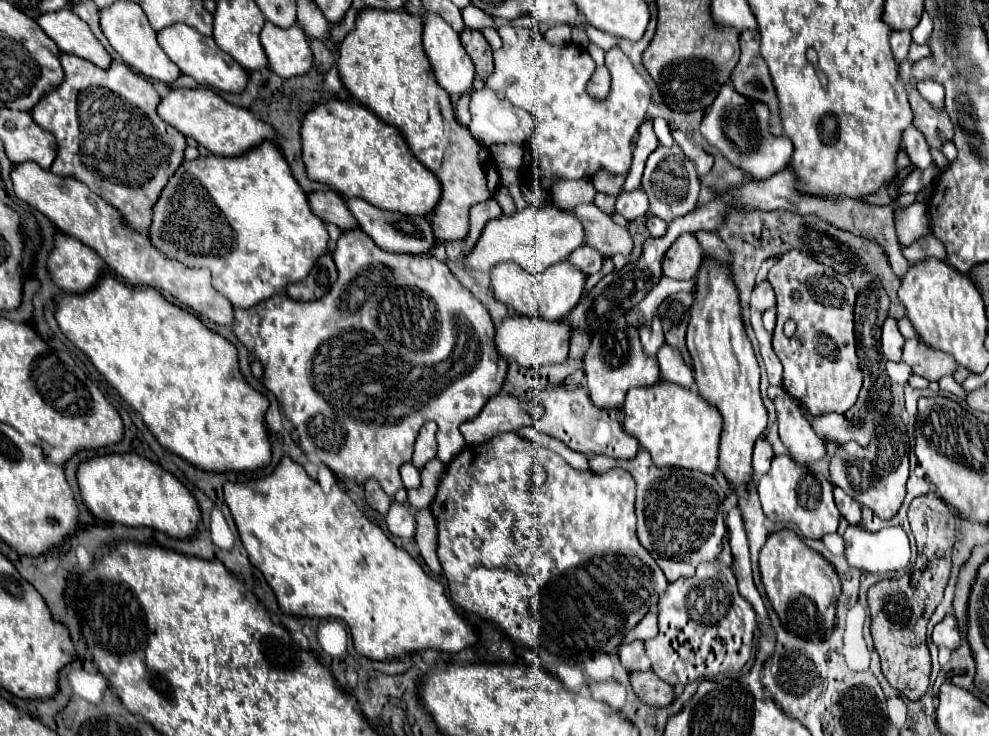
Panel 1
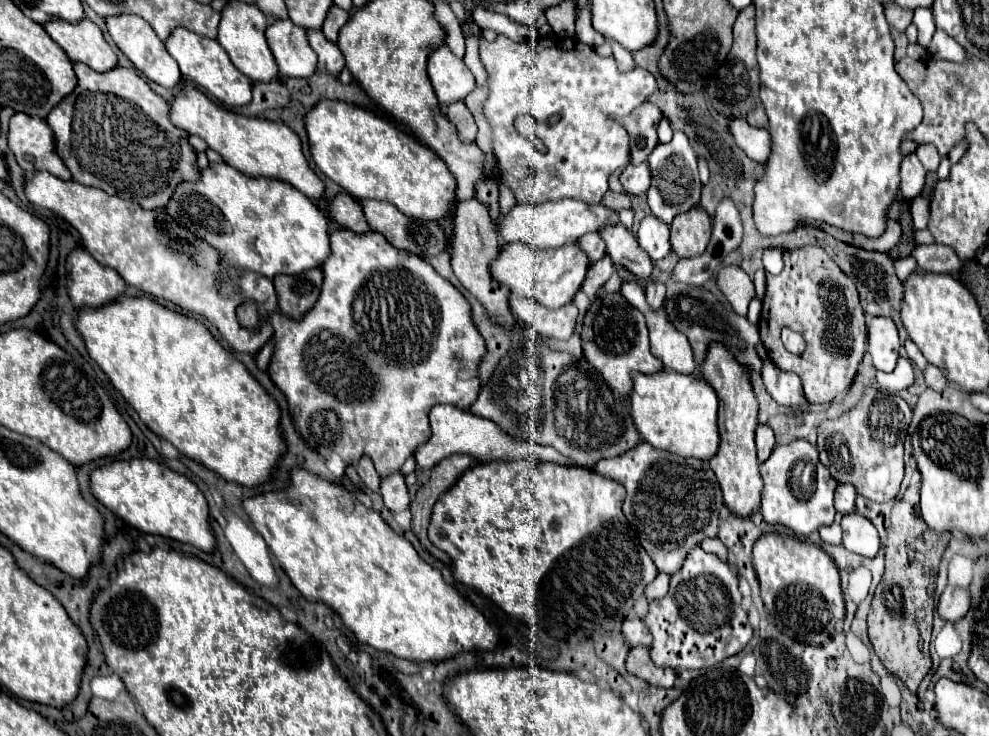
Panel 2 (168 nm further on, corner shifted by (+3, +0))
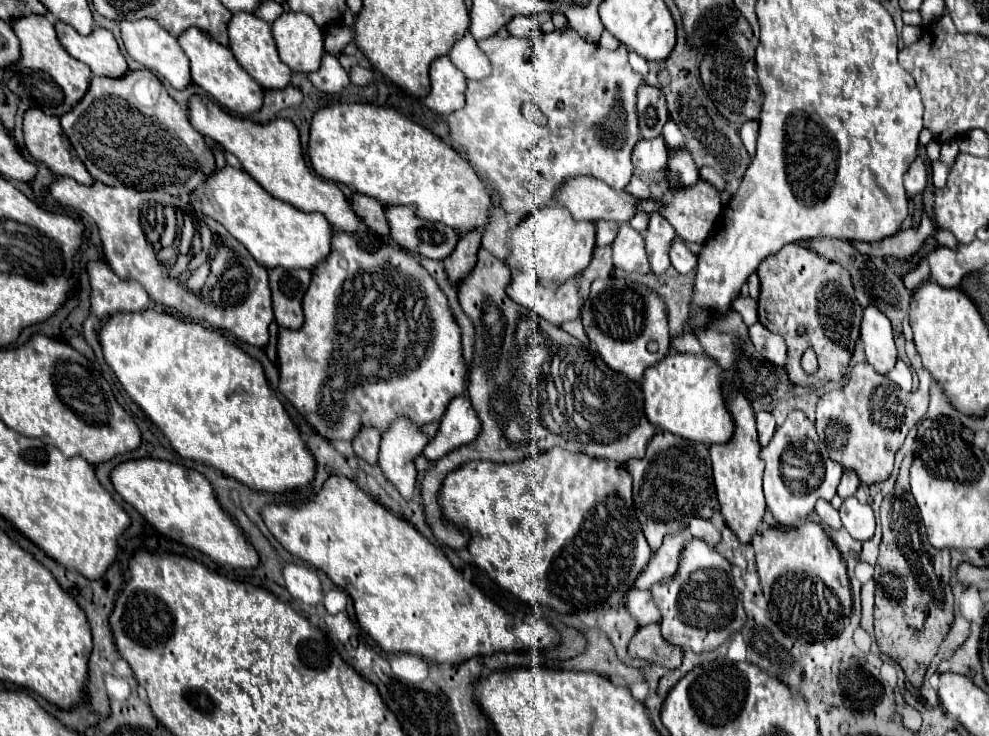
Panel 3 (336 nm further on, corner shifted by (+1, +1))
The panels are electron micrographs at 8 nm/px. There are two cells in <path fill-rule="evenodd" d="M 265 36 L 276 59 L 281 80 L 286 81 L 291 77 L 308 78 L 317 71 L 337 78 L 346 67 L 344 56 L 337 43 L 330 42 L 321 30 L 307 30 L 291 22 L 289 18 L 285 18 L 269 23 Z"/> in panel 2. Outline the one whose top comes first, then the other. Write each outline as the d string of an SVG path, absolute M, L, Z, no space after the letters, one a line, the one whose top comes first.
M285 18L269 23L265 36L281 80L308 78L317 72L317 56L310 47L306 28Z
M307 30L310 47L317 56L317 71L334 78L346 67L342 51L337 43L330 42L321 30Z

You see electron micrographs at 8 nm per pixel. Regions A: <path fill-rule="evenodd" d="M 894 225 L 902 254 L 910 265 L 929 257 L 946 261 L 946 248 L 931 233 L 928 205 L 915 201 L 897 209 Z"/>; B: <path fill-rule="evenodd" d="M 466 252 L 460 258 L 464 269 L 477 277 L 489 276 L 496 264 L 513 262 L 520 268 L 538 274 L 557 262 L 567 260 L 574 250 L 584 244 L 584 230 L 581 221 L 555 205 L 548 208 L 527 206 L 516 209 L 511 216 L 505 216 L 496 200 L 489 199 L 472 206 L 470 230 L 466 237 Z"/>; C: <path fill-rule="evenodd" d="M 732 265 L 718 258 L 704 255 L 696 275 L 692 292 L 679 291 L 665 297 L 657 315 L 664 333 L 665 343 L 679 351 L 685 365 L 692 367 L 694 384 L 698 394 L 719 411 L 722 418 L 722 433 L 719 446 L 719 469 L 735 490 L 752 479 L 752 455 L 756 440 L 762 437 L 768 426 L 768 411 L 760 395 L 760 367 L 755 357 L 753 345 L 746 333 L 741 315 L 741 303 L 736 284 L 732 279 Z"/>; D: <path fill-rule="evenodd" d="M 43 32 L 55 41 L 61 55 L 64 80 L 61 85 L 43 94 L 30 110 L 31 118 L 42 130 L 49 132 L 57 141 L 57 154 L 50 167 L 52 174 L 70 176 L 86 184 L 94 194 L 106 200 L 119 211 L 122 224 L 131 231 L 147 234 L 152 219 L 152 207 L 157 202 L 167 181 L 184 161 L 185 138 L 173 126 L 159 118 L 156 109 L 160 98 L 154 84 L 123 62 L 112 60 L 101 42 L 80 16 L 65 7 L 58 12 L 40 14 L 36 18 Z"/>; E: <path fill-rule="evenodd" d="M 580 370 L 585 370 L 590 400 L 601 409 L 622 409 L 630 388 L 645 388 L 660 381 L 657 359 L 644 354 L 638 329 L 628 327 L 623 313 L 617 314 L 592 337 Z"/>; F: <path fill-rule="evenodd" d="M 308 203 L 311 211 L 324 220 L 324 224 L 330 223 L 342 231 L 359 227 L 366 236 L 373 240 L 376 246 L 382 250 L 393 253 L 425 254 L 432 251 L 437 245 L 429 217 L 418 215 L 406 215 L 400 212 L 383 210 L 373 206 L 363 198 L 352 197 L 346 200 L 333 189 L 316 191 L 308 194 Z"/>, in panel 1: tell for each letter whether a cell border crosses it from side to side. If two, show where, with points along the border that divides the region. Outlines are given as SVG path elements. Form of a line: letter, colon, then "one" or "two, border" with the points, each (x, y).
A: two, border (930, 233), (921, 235), (913, 243), (902, 247)
B: two, border (503, 216), (492, 218), (484, 226), (474, 245), (466, 251)
C: two, border (692, 292), (693, 302), (685, 330), (685, 347), (692, 366)
D: two, border (61, 53), (72, 53), (91, 61), (98, 67), (104, 68), (112, 60)
E: one
F: two, border (345, 200), (346, 208), (358, 226)

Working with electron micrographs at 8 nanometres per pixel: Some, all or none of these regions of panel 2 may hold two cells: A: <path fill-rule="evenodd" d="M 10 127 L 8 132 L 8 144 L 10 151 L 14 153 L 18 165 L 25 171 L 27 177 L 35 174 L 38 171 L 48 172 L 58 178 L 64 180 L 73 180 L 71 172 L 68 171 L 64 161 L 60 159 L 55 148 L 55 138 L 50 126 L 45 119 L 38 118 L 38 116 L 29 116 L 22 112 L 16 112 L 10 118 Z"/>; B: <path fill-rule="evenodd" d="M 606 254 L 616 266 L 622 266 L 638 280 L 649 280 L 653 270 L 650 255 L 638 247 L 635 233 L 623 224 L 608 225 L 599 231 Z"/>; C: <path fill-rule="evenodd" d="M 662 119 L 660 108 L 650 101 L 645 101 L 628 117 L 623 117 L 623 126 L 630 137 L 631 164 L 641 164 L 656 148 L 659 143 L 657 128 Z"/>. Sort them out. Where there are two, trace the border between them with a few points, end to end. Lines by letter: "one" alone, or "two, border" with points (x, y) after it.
A: one
B: one
C: one

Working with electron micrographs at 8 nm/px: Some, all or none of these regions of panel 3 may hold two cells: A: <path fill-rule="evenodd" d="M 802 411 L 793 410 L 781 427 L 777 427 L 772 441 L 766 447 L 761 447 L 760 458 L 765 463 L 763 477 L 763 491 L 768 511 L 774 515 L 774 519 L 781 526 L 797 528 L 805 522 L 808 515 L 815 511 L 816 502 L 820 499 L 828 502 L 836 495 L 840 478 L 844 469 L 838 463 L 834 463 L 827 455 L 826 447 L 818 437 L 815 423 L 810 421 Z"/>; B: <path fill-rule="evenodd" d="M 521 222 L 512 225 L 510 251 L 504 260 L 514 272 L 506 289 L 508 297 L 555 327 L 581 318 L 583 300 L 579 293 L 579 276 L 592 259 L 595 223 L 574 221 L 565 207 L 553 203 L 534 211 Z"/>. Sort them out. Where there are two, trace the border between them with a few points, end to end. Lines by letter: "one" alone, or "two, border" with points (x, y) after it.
A: one
B: two, border (514, 272), (530, 272), (543, 285), (553, 289), (556, 289), (572, 277), (578, 278)

